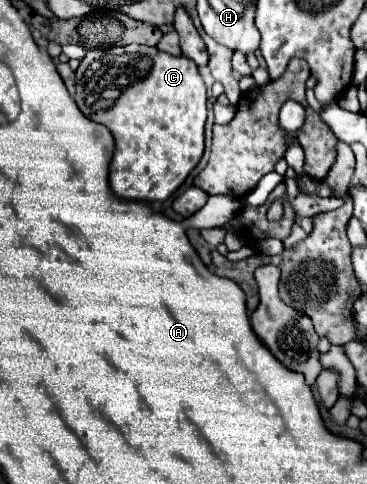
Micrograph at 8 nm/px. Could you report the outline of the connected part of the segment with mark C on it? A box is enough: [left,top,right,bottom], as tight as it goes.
[74,45,206,201]

